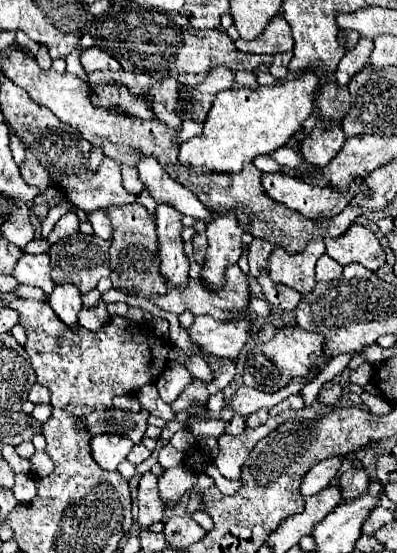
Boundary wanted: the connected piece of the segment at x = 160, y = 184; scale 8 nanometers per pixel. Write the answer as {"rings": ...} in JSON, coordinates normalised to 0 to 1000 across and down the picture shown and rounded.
{"rings":[[[358,282],[348,293],[348,311],[353,311],[353,325],[368,333],[378,354],[393,365],[423,369],[438,380],[453,380],[453,387],[484,391],[514,405],[534,398],[534,383],[494,358],[494,351],[484,351],[484,344],[433,325],[418,315],[418,307],[403,300],[403,293],[393,293],[393,286]]]}

